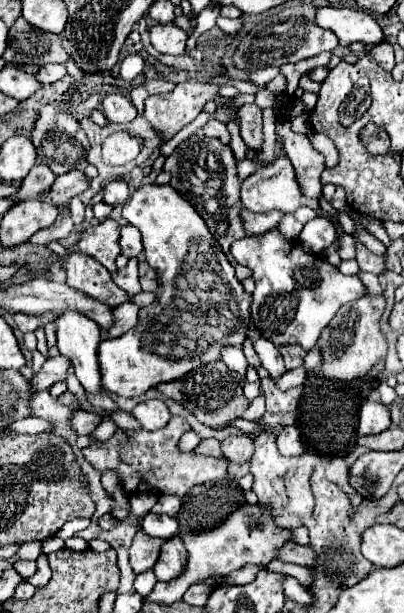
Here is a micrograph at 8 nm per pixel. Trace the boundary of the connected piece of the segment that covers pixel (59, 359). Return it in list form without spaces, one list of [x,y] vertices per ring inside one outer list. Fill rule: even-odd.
[[[56,356],[56,358],[48,358],[42,368],[38,372],[34,372],[34,376],[28,380],[28,394],[30,398],[34,398],[38,392],[50,388],[54,382],[58,380],[66,380],[66,370],[68,370],[70,362],[66,360],[66,356]]]

